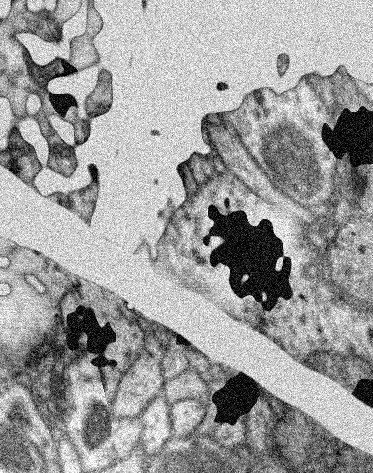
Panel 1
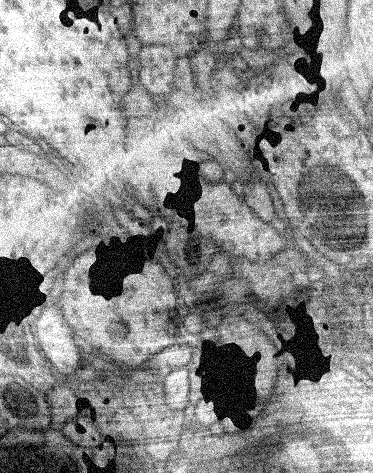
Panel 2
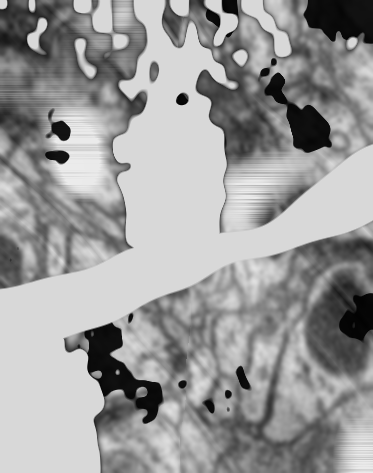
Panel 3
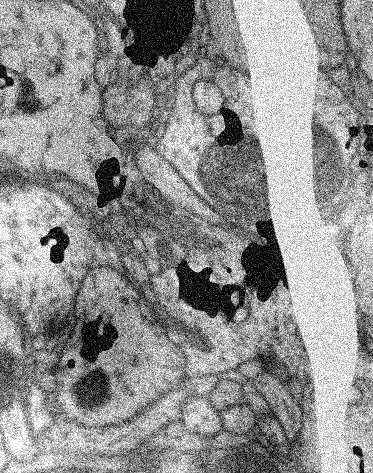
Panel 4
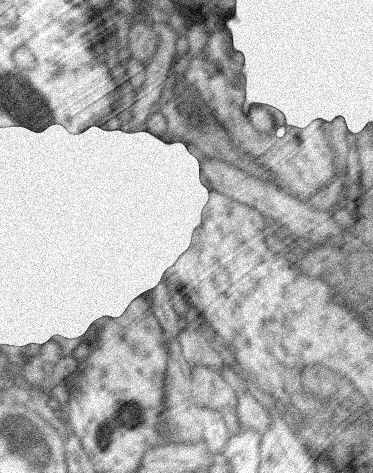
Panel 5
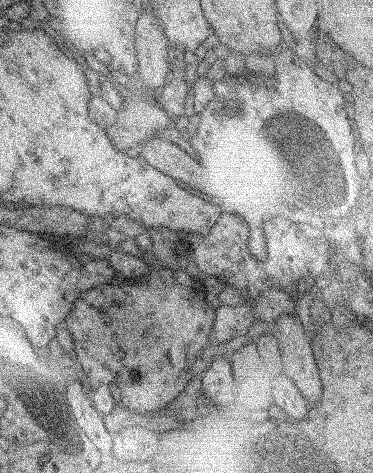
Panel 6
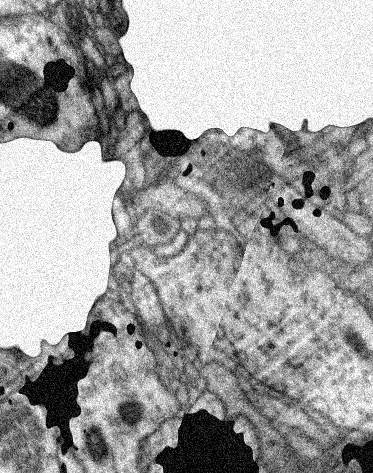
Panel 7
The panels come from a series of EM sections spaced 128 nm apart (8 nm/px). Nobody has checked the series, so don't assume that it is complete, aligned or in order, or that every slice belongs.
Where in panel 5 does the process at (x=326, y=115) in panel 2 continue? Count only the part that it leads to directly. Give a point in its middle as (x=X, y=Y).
(x=296, y=150)

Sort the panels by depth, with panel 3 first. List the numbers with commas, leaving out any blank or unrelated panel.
3, 2, 6, 4, 1, 5, 7

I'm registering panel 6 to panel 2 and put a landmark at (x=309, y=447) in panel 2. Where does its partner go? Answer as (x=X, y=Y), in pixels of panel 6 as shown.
(x=359, y=414)

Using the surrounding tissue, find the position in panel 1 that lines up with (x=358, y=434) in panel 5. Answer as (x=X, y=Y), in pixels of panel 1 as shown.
(x=357, y=466)

